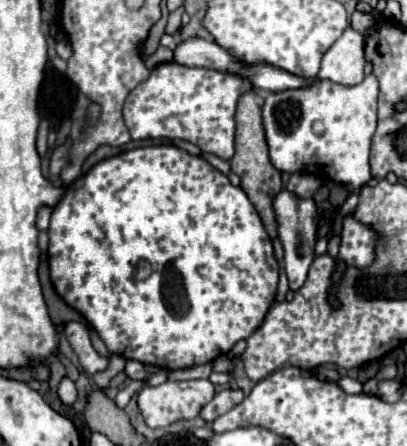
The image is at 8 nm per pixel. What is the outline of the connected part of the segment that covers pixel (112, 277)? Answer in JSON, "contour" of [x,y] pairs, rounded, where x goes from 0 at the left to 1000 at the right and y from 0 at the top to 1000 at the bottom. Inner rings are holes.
{"contour":[[[356,327],[317,341],[297,341],[233,368],[204,404],[204,417],[184,426],[184,413],[165,422],[150,453],[135,462],[120,502],[120,605],[125,632],[140,659],[238,740],[243,758],[258,767],[263,785],[302,803],[342,807],[405,830],[469,825],[484,816],[509,816],[533,798],[553,798],[577,767],[612,758],[646,722],[666,677],[676,677],[676,650],[686,628],[686,592],[671,574],[666,538],[646,511],[646,498],[622,466],[617,448],[592,422],[568,417],[563,399],[494,350],[469,350],[435,327]]]}

